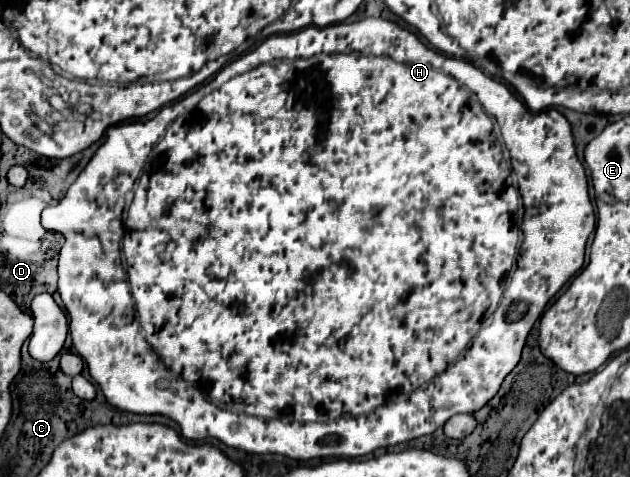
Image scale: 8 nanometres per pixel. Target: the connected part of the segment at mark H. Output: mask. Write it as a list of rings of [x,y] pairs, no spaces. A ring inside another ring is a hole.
[[[366,17],[366,19],[354,21],[354,23],[328,25],[322,29],[306,27],[304,31],[296,31],[290,35],[274,35],[274,37],[266,39],[258,49],[254,49],[226,65],[212,82],[214,81],[217,87],[210,93],[206,93],[206,85],[202,85],[198,91],[178,99],[176,103],[162,107],[156,115],[152,115],[148,119],[110,127],[106,131],[104,143],[98,147],[98,151],[94,153],[90,163],[84,167],[84,171],[78,175],[78,179],[70,185],[64,199],[58,205],[50,205],[42,211],[42,225],[54,227],[66,239],[66,243],[60,251],[60,261],[58,261],[58,273],[60,273],[58,289],[60,289],[62,303],[70,315],[70,335],[72,335],[74,347],[76,347],[78,355],[86,361],[92,379],[100,385],[108,403],[122,411],[128,411],[128,413],[164,415],[180,425],[182,437],[186,437],[188,441],[204,441],[204,439],[212,437],[212,439],[222,441],[228,447],[242,449],[248,453],[280,453],[280,455],[288,455],[292,459],[302,459],[302,461],[314,459],[314,457],[362,457],[362,455],[372,453],[374,449],[398,445],[398,443],[434,433],[452,415],[474,413],[480,407],[484,407],[498,393],[504,377],[518,365],[526,337],[528,337],[530,329],[534,327],[534,323],[544,313],[544,307],[548,305],[548,301],[568,283],[568,279],[572,279],[582,269],[586,239],[594,231],[594,209],[592,209],[592,203],[588,197],[588,179],[586,179],[582,163],[576,157],[574,139],[572,139],[570,123],[566,121],[566,117],[562,113],[558,113],[556,109],[544,109],[542,113],[532,113],[506,85],[484,75],[478,67],[466,63],[464,59],[444,57],[444,55],[432,51],[430,47],[426,47],[422,41],[418,41],[418,37],[414,33],[410,33],[408,29],[402,29],[398,23],[388,21],[388,19],[376,19],[376,17]],[[512,171],[518,175],[518,189],[512,185],[512,177],[510,177]],[[132,191],[134,191],[134,199],[128,209],[128,217],[124,221],[122,213],[126,207],[126,197]],[[122,253],[126,255],[126,271],[120,261]]]

